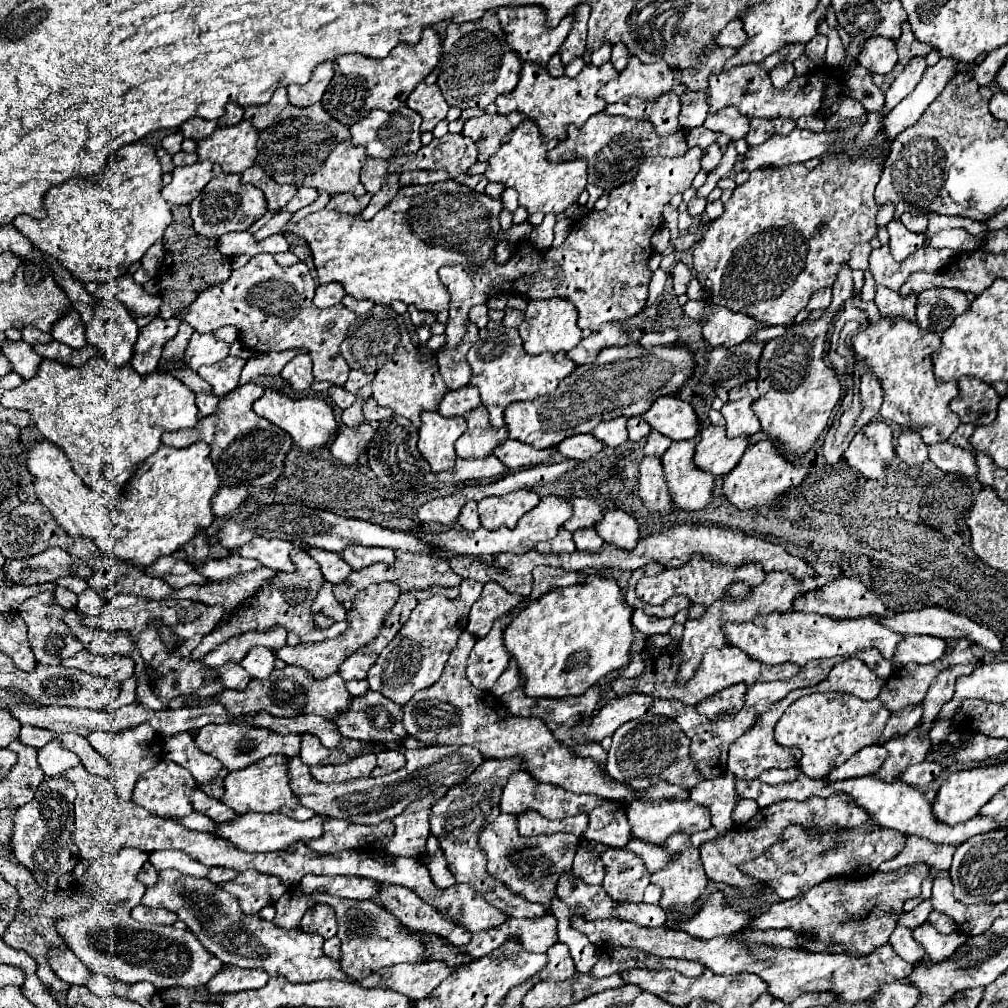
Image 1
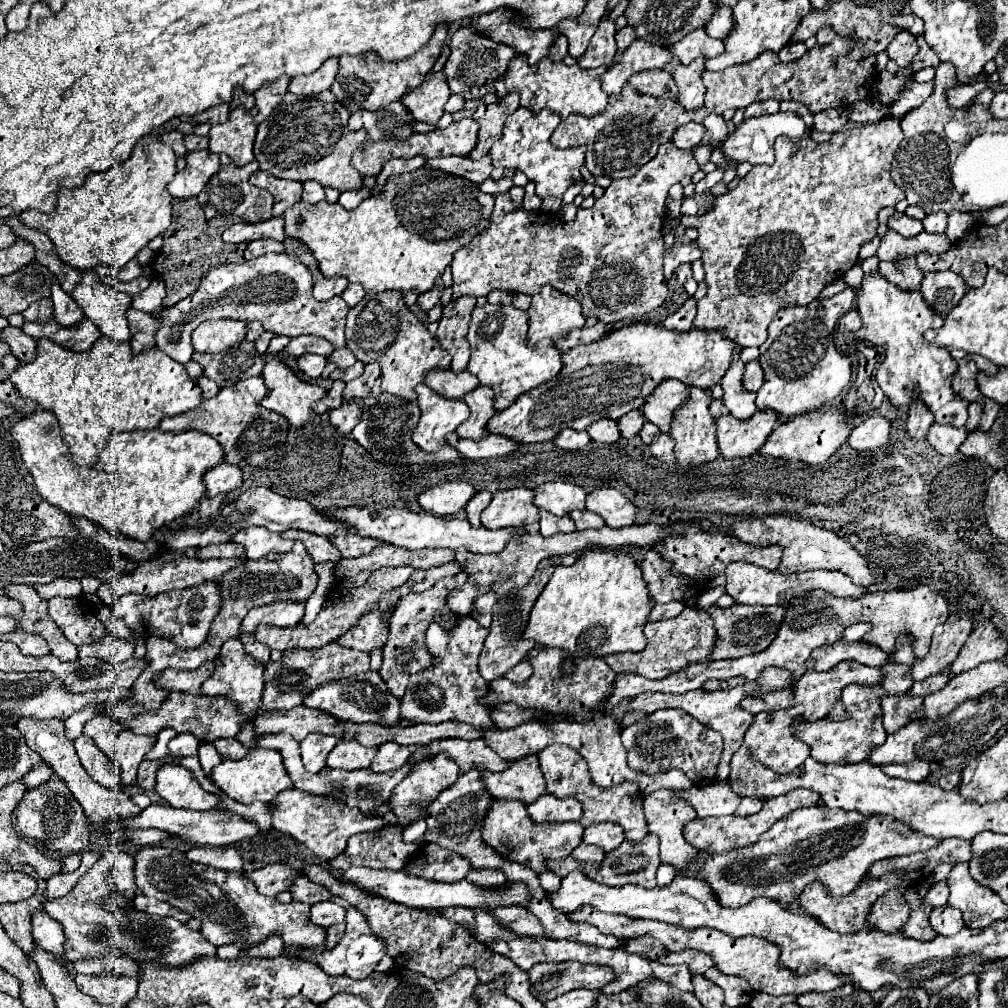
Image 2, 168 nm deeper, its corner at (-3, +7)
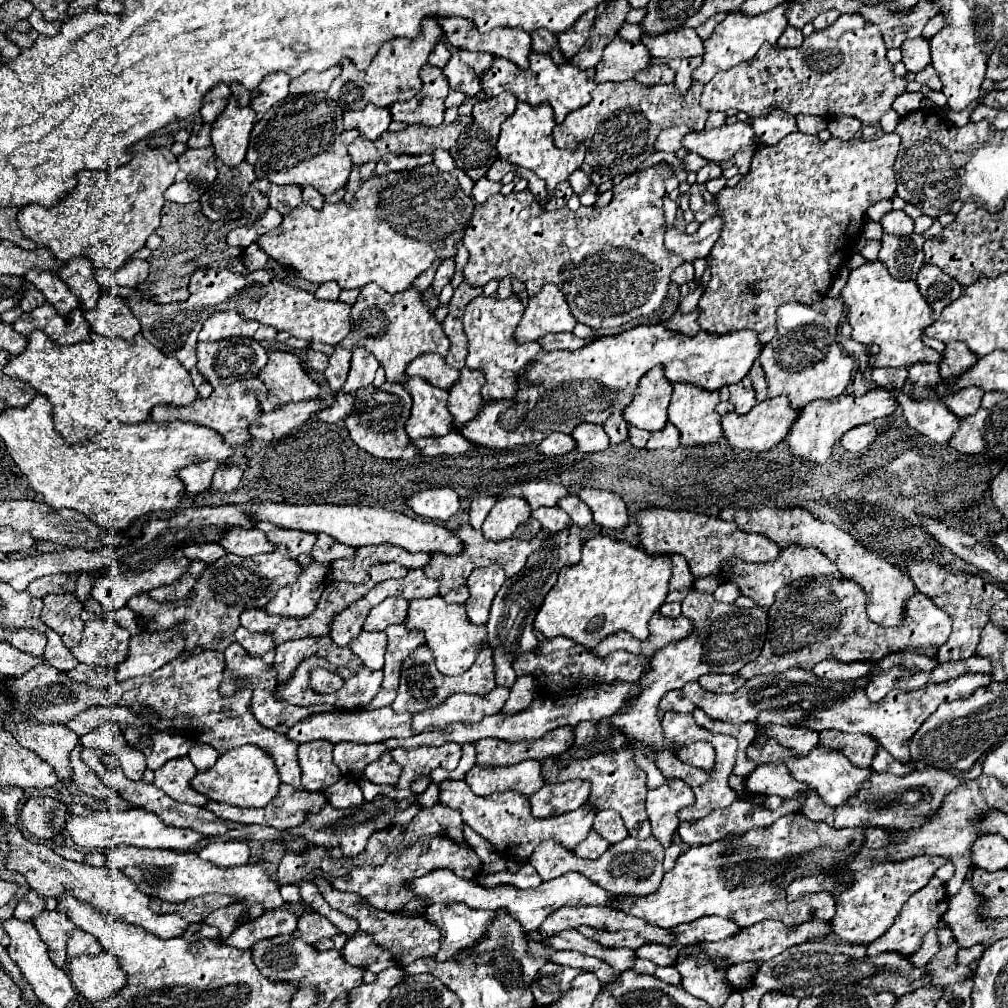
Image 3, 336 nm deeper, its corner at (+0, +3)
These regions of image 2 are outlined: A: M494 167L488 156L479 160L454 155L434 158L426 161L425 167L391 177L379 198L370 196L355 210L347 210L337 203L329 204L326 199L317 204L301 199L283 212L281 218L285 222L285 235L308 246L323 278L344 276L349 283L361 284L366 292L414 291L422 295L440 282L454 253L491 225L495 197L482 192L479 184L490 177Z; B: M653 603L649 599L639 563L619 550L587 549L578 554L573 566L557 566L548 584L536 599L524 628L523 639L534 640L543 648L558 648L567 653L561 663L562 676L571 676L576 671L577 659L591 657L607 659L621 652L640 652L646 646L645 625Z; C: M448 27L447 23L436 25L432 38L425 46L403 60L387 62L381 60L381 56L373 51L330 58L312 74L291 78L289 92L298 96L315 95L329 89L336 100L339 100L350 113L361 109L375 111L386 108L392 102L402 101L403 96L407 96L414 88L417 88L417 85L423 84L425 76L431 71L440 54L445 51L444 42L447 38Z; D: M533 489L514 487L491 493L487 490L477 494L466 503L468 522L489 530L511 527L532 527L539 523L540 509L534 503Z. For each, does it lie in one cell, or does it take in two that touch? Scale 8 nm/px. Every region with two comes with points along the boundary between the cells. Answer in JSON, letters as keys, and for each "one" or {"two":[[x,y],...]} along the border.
{"A":{"two":[[425,167],[459,175],[478,184]]},"B":"one","C":{"two":[[338,58],[337,71],[329,89]]},"D":{"two":[[493,493],[489,502],[480,513],[481,525]]}}

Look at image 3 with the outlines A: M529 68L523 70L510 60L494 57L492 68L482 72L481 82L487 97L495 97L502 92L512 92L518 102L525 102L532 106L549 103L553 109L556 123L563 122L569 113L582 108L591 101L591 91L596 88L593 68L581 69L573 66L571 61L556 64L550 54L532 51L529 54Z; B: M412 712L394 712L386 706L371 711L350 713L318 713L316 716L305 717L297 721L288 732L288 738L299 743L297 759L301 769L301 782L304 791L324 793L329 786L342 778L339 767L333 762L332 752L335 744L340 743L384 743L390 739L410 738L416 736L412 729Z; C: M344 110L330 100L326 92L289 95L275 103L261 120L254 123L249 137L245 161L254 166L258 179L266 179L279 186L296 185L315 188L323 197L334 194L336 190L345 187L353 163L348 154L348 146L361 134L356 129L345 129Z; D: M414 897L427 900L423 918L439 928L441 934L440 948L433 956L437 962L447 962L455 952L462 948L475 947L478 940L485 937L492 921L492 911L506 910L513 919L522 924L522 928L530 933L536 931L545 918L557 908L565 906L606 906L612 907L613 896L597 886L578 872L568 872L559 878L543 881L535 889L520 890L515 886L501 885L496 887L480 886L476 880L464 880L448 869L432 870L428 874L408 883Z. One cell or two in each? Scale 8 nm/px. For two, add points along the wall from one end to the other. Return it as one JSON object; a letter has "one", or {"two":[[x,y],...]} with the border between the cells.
{"A":"one","B":{"two":[[334,744],[323,739],[315,739],[302,742],[299,745]]},"C":"one","D":{"two":[[427,905],[463,902],[470,907],[491,911]]}}

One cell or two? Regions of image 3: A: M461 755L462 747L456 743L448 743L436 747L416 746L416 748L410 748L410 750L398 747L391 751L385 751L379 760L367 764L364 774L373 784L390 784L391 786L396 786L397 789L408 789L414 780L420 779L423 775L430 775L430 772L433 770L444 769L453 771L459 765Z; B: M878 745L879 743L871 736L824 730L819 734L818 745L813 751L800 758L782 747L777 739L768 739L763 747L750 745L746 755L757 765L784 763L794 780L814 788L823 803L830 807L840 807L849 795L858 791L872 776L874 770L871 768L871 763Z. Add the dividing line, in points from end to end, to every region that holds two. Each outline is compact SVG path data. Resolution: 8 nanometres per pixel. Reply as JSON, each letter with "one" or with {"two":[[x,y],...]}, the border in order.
{"A":{"two":[[390,751],[390,755],[401,769],[396,785]]},"B":{"two":[[818,745],[840,751],[858,767],[870,767]]}}

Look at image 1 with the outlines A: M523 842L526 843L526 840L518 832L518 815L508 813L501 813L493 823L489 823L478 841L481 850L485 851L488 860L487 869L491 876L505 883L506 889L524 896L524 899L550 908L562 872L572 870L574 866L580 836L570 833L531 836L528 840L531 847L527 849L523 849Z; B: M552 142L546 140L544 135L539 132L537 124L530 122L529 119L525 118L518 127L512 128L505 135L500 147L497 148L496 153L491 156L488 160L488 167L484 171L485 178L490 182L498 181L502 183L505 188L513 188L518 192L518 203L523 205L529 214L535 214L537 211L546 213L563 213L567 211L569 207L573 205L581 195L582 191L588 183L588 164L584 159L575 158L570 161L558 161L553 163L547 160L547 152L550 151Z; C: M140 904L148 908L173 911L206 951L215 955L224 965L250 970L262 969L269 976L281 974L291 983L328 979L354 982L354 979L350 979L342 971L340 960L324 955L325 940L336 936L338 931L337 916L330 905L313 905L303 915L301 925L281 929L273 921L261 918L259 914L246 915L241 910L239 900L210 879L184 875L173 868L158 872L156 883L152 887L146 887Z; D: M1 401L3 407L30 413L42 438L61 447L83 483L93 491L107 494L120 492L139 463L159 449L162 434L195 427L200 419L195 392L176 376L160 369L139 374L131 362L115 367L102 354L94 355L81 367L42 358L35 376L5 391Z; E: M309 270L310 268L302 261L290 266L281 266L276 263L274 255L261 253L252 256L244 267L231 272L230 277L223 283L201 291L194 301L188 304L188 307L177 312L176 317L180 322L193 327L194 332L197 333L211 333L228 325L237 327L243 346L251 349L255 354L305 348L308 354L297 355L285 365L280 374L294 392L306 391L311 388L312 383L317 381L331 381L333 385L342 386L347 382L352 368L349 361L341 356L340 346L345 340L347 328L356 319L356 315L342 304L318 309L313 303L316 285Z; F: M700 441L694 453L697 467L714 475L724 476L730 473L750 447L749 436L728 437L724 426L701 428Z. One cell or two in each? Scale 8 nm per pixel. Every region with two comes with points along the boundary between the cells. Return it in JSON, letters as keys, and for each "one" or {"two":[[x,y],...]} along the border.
{"A":"one","B":"one","C":{"two":[[298,927],[306,932],[320,934],[325,939]]},"D":"one","E":{"two":[[308,354],[311,359],[314,381]]},"F":"one"}

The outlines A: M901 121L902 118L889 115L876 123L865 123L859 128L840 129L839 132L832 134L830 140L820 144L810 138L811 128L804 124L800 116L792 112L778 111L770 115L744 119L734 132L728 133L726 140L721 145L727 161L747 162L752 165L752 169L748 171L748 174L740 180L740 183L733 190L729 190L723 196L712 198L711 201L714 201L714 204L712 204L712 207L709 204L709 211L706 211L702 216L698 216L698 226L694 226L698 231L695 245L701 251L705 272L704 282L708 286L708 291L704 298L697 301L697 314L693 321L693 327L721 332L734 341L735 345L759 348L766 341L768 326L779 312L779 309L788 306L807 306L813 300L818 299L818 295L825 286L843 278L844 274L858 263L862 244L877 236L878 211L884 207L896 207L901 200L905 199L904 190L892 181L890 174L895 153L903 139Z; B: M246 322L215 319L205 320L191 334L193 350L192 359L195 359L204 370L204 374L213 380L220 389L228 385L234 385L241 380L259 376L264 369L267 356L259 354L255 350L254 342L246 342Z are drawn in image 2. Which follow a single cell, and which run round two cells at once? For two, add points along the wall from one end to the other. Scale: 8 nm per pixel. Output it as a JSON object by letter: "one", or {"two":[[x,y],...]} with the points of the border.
{"A":{"two":[[809,137],[806,135],[794,146],[781,135],[773,144],[774,161],[752,166]]},"B":{"two":[[244,341],[227,347],[218,353],[195,352]]}}

